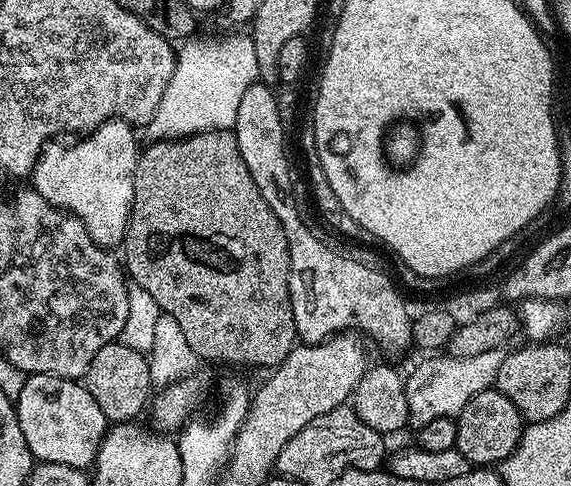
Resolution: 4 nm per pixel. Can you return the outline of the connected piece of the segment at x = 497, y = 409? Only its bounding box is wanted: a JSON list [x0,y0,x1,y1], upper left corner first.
[455,389,525,468]

